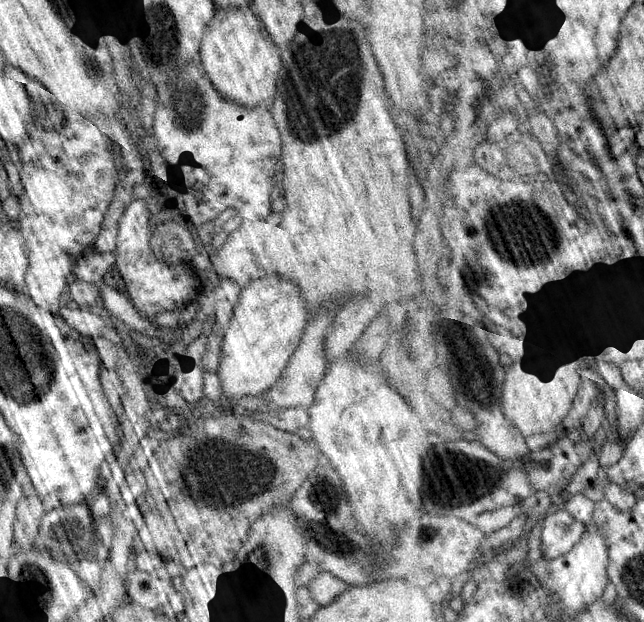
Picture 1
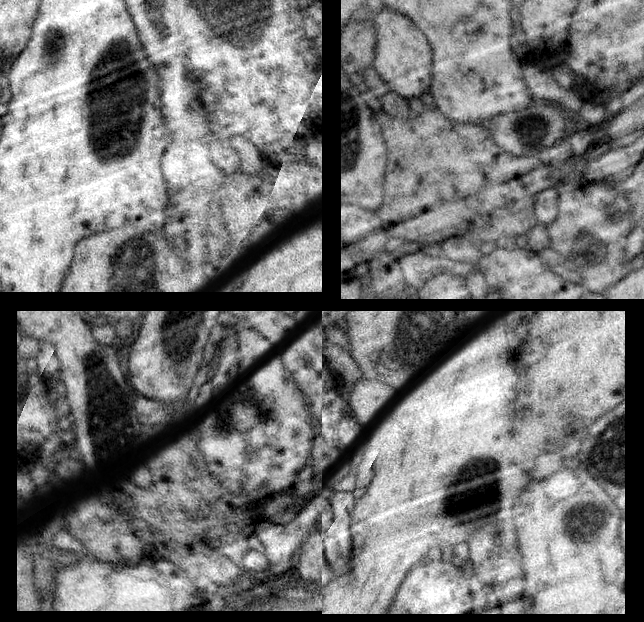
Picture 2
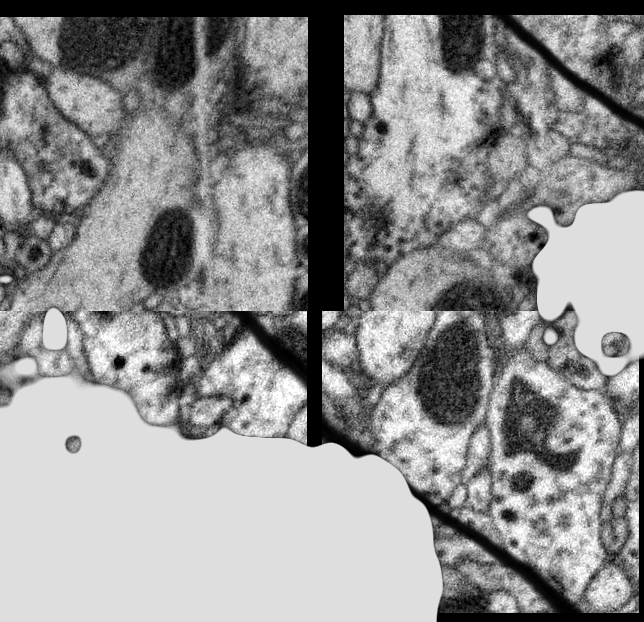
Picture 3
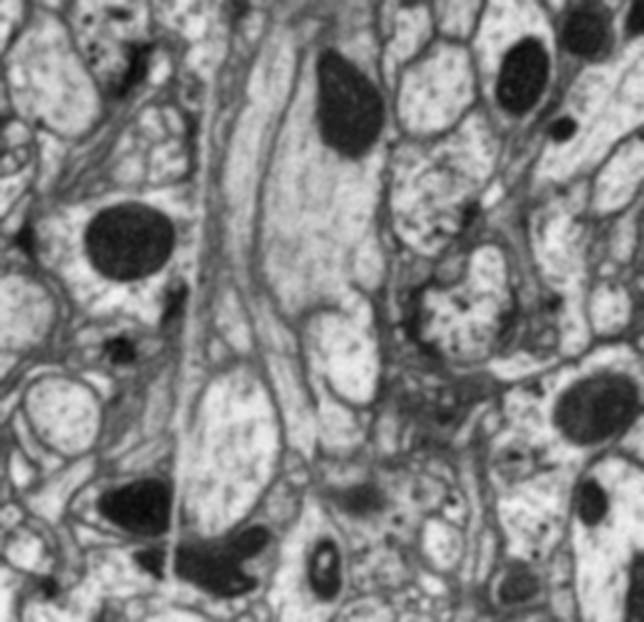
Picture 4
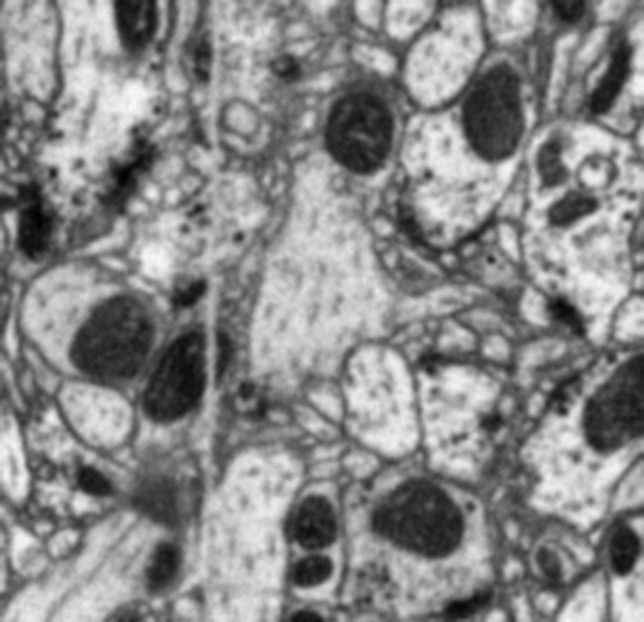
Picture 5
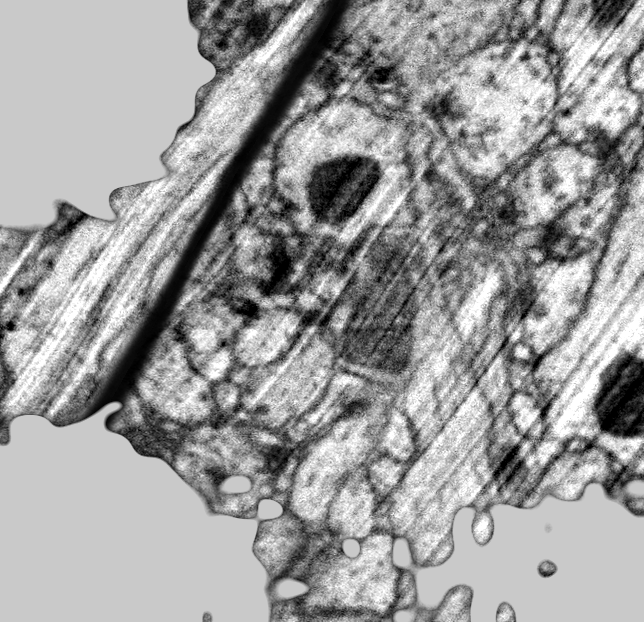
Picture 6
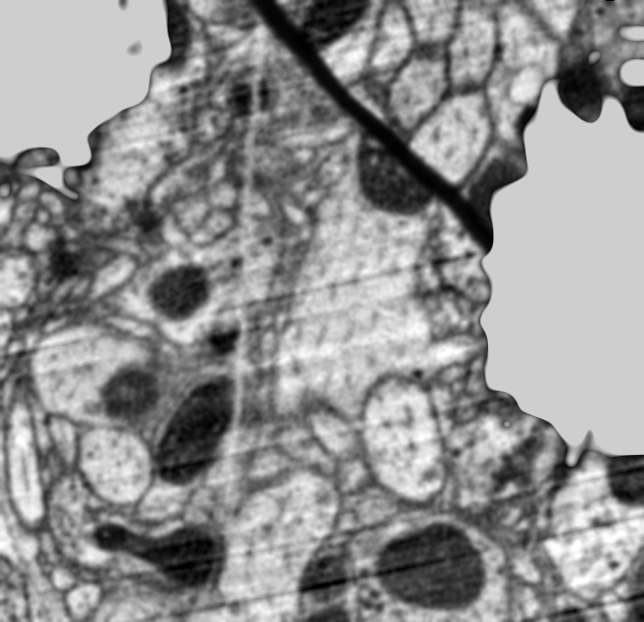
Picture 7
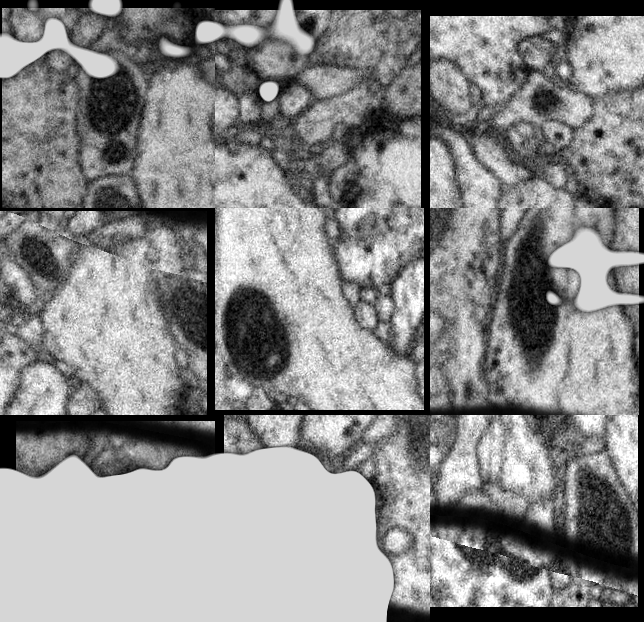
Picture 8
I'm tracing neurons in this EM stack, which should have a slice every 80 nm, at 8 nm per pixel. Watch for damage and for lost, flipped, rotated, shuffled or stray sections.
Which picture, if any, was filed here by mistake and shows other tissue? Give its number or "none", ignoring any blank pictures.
6

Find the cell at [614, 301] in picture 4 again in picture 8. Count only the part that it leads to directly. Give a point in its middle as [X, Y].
[217, 111]

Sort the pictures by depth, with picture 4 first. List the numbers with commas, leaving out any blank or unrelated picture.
4, 1, 7, 5, 3, 8, 2

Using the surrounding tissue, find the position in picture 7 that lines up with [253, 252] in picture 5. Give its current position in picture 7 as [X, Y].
[285, 296]

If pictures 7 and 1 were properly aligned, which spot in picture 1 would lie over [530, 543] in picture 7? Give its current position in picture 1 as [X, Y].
[122, 443]

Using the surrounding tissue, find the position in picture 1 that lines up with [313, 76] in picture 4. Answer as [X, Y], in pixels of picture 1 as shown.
[365, 47]

